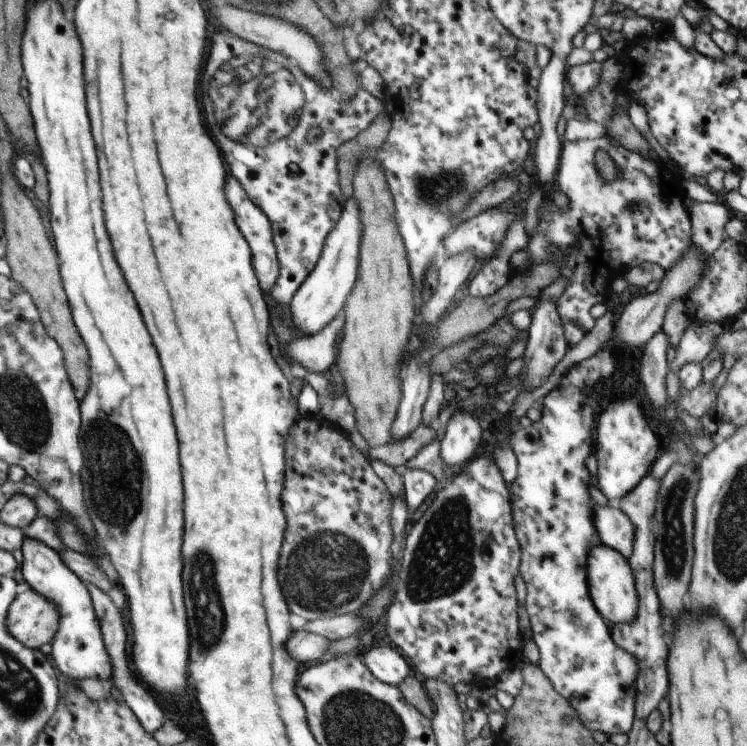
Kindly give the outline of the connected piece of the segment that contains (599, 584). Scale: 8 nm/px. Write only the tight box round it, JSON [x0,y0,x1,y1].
[587,543,638,625]

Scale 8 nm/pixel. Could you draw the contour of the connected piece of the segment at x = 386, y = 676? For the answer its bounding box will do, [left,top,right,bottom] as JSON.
[359,646,409,686]

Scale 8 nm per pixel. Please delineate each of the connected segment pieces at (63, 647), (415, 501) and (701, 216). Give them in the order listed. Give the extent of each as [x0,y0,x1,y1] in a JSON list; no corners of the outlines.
[[21,537,113,680],[402,468,438,516],[688,200,729,256]]

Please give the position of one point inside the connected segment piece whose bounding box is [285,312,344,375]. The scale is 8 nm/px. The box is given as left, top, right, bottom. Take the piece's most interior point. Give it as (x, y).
(317, 354)

